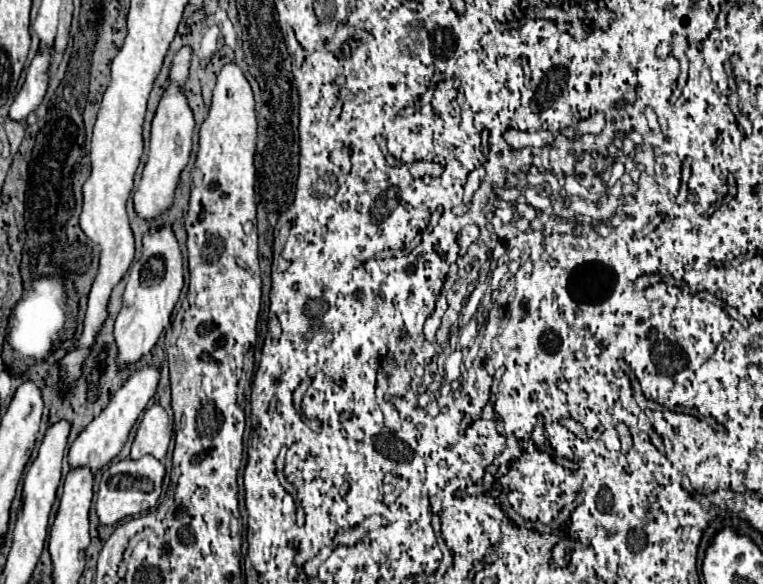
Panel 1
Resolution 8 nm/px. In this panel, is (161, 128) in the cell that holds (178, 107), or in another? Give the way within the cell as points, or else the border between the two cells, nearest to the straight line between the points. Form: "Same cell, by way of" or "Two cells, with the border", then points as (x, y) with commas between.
Same cell, by way of (171, 120)

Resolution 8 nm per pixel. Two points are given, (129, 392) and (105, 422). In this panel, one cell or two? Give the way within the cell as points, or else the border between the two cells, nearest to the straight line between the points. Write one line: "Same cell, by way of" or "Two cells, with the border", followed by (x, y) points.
Same cell, by way of (116, 406)

